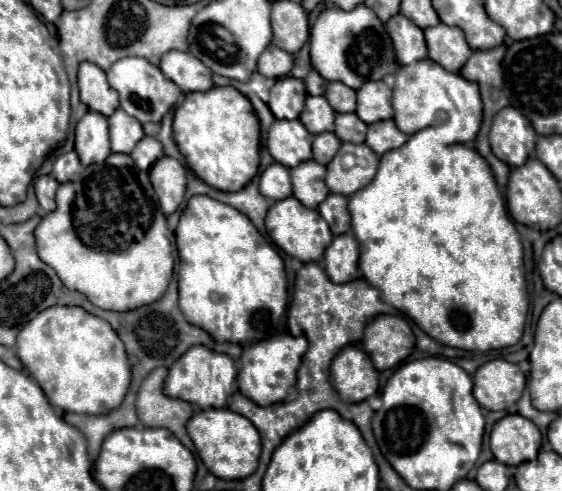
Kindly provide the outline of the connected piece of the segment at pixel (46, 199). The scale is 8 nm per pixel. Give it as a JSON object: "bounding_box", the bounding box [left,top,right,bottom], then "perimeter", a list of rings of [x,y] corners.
{"bounding_box":[34,175,58,213],"perimeter":[[[40,175],[34,179],[34,189],[36,189],[36,197],[38,197],[38,203],[40,207],[48,213],[48,211],[54,211],[56,209],[56,189],[58,189],[58,181],[52,177],[52,175]]]}

